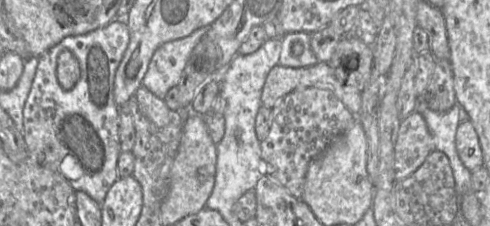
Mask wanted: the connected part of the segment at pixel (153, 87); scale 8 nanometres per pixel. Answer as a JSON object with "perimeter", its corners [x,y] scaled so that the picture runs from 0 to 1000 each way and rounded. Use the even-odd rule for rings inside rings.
{"perimeter":[[[416,115],[386,159],[331,195],[314,230],[290,376],[322,434],[335,442],[341,407],[361,381],[390,230],[422,146]]]}

